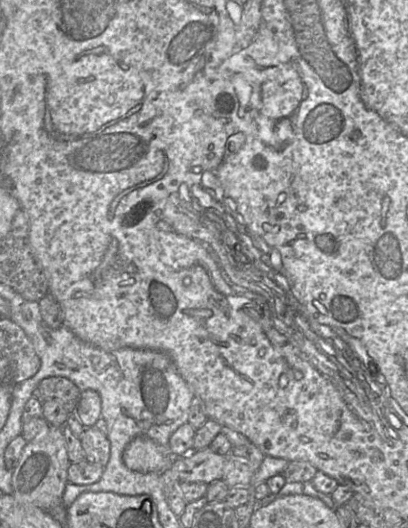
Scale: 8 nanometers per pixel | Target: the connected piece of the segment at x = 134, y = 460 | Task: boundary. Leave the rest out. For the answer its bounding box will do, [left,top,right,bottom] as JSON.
[124,436,174,472]

